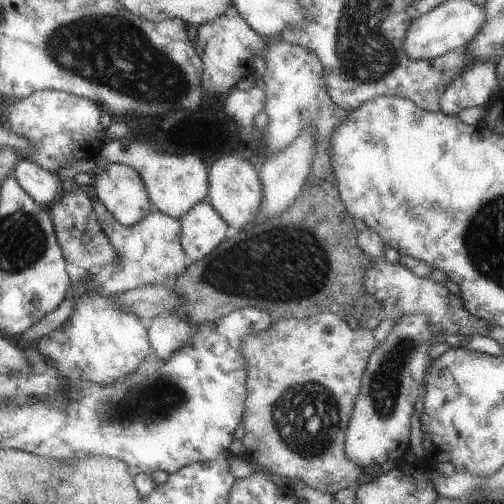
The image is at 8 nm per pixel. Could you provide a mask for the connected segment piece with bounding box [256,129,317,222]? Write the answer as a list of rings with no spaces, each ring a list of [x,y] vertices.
[[[304,129],[300,137],[296,137],[291,145],[283,148],[283,151],[266,156],[259,175],[262,181],[263,199],[260,212],[256,215],[256,222],[268,220],[272,216],[280,214],[296,200],[305,183],[309,180],[313,169],[313,158],[317,151],[317,140],[312,129]]]

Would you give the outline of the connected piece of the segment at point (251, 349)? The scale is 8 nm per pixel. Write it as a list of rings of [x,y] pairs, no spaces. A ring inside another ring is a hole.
[[[336,313],[315,314],[300,320],[273,322],[263,333],[246,337],[241,346],[247,365],[244,412],[245,454],[248,460],[262,466],[269,476],[281,475],[289,480],[302,480],[307,486],[336,494],[351,486],[363,474],[373,474],[378,466],[360,468],[347,459],[344,450],[345,434],[354,400],[359,396],[361,378],[377,340],[370,329],[352,330],[346,320]]]

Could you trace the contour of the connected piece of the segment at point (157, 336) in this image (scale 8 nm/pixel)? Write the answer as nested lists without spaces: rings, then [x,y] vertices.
[[[167,313],[156,315],[147,333],[151,353],[156,359],[168,360],[179,348],[186,346],[195,328],[177,315]]]

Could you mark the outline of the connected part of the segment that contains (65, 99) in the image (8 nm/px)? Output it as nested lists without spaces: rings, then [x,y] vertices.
[[[54,89],[37,90],[34,93],[30,93],[27,97],[12,102],[4,110],[6,110],[4,112],[6,120],[2,124],[8,126],[14,134],[28,141],[27,158],[36,162],[42,168],[51,171],[57,171],[60,167],[68,167],[70,164],[74,164],[82,159],[94,159],[100,152],[100,149],[110,141],[104,137],[106,129],[101,122],[101,106],[98,106],[95,101],[91,101],[89,98],[67,93],[66,91]]]

